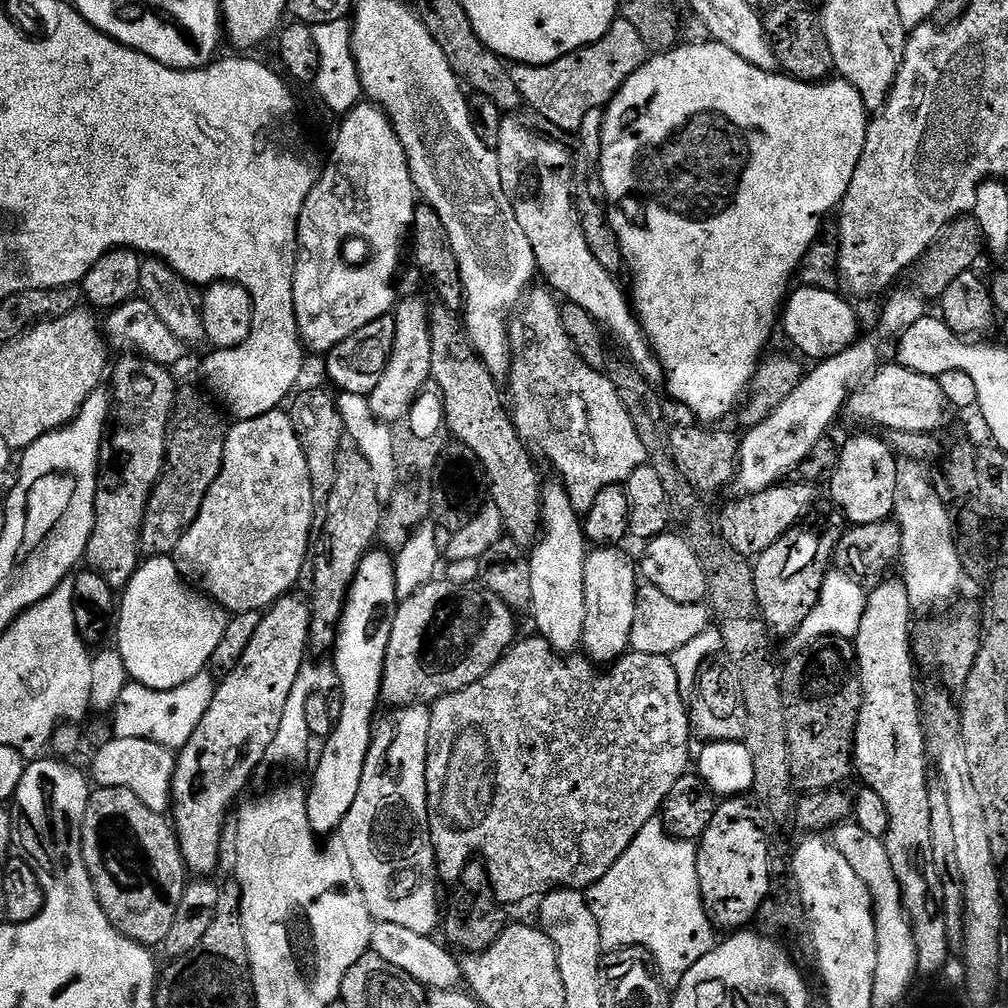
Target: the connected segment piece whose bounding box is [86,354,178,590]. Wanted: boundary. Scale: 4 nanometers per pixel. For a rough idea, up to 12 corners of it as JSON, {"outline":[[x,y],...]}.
{"outline":[[124,354],[87,567],[113,590],[142,563],[178,383]]}

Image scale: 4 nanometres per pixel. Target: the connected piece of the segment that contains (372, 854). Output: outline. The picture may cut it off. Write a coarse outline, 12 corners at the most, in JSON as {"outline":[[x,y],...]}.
{"outline":[[432,713],[375,729],[340,823],[373,921],[432,936]]}

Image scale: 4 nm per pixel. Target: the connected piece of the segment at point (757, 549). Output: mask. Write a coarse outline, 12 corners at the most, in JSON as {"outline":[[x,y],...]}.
{"outline":[[775,484],[720,516],[737,555],[754,558],[816,500],[810,484]]}

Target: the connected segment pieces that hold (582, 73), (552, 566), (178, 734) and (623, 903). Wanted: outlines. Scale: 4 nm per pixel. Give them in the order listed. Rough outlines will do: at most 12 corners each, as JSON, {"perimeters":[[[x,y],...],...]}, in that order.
{"perimeters":[[[617,18],[549,64],[513,63],[523,103],[576,134],[648,59]],[[563,483],[544,488],[531,549],[530,613],[557,652],[581,647],[582,516]],[[207,671],[161,692],[127,683],[115,738],[184,748],[216,693]],[[664,821],[587,889],[605,949],[673,992],[718,943],[697,845]]]}

